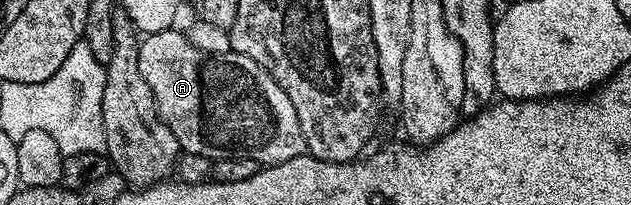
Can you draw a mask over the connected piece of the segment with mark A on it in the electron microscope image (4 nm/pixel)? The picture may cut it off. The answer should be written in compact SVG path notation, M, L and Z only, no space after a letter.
M171 29L146 35L138 45L138 60L140 61L140 73L144 77L144 81L148 83L148 89L154 94L154 108L158 110L159 117L172 129L179 148L183 152L196 153L200 157L208 157L211 161L215 159L251 159L260 165L292 161L292 157L307 154L304 133L300 129L300 117L296 113L292 101L288 101L288 93L284 93L284 89L280 89L278 82L260 64L252 61L252 57L244 57L231 50L226 55L204 53L200 49L196 49L196 45L192 45L189 34L182 32L181 35L178 29Z

